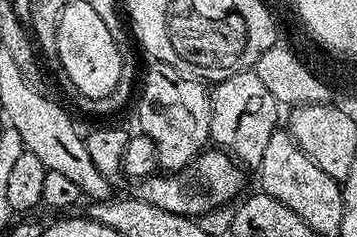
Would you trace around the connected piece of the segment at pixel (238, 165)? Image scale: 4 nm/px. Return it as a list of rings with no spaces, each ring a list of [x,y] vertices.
[[[209,147],[198,155],[186,169],[180,170],[176,175],[154,175],[140,178],[136,182],[135,196],[141,201],[151,203],[151,207],[159,207],[175,215],[201,219],[204,213],[213,213],[216,209],[221,209],[228,201],[236,202],[246,192],[244,171],[246,172],[242,162],[234,159],[224,149]]]

